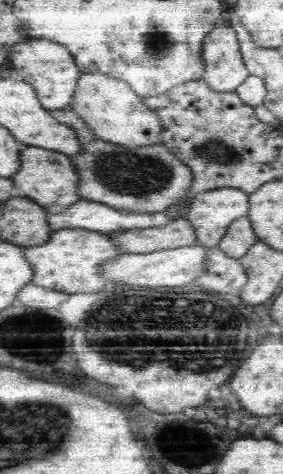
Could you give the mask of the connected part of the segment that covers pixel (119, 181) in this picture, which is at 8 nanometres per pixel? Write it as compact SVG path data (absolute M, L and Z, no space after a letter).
M57 108L49 115L60 125L73 130L80 150L69 154L69 163L77 173L77 195L93 200L125 214L163 213L163 210L192 184L189 168L183 164L174 151L163 143L117 144L99 138L89 125L78 118L72 108Z

